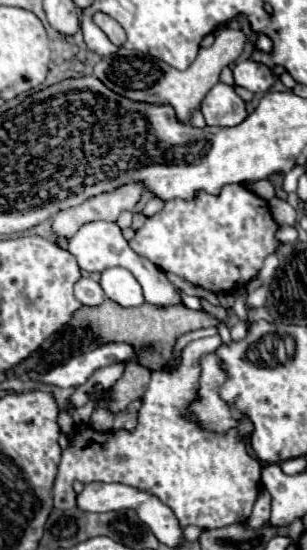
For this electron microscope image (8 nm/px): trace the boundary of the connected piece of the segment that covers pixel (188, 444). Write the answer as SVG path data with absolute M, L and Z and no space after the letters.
M209 336L201 340L193 340L187 344L187 348L181 354L181 366L163 374L163 370L153 372L151 382L147 386L147 392L143 396L143 406L139 410L139 424L133 432L107 432L107 446L91 442L85 448L79 448L77 440L69 444L69 448L63 452L61 464L58 466L57 478L53 484L53 502L55 508L67 510L73 508L73 480L79 480L83 484L87 482L121 482L133 488L139 488L143 492L153 494L163 504L167 504L179 524L183 526L199 526L199 528L221 528L229 524L243 524L253 510L253 504L257 500L257 494L261 490L259 474L261 464L257 458L253 458L247 450L245 438L251 436L253 424L249 418L241 418L239 426L229 430L227 434L217 432L205 432L197 424L187 422L185 408L191 404L191 400L197 398L197 380L199 380L199 358L207 352L213 352L221 346L221 336Z

